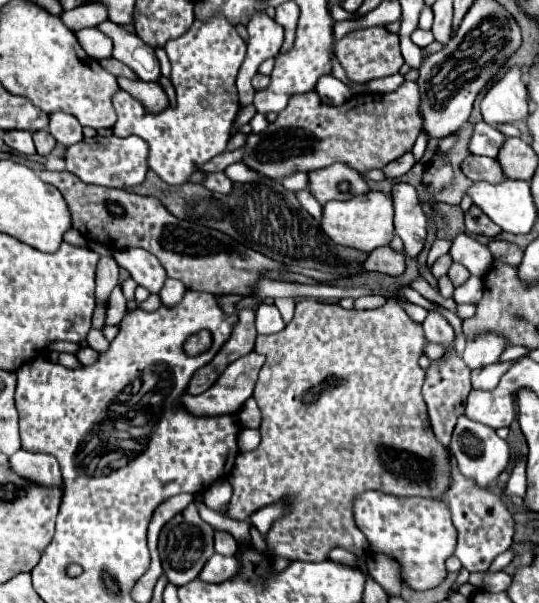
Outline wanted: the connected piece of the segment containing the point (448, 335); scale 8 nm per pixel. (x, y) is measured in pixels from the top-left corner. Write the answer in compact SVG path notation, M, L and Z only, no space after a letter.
M437 308L427 312L427 318L423 322L423 330L425 330L425 338L429 342L443 344L445 352L451 350L451 342L455 338L455 332L453 332L453 326L447 322L447 318Z

